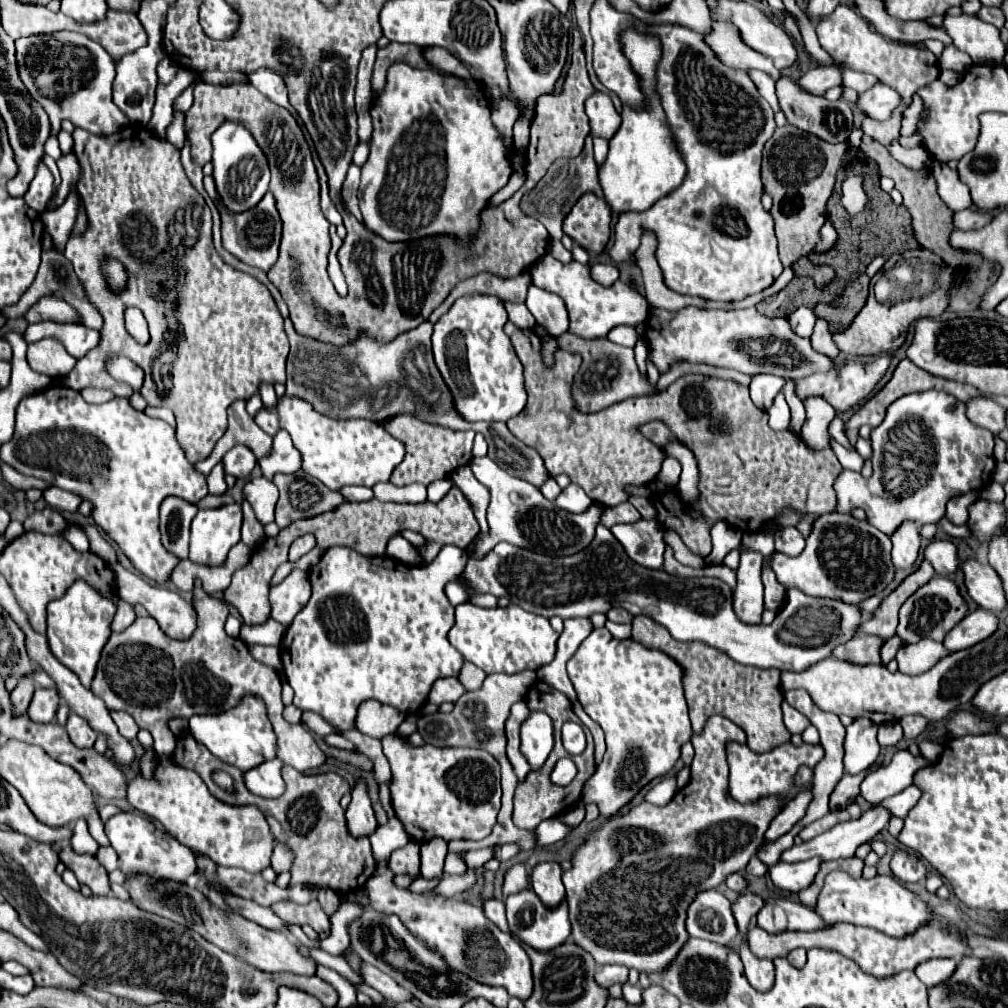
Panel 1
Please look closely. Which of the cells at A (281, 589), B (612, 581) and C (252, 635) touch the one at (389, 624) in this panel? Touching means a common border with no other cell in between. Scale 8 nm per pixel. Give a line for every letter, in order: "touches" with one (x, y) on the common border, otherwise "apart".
A: touches (307, 601)
B: touches (464, 568)
C: touches (283, 637)

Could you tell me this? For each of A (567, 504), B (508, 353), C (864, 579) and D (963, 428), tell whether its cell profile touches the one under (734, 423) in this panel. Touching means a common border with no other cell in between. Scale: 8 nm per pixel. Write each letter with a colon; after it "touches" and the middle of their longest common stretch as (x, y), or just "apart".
A: touches (583, 490)
B: touches (522, 369)
C: touches (824, 513)
D: touches (835, 489)

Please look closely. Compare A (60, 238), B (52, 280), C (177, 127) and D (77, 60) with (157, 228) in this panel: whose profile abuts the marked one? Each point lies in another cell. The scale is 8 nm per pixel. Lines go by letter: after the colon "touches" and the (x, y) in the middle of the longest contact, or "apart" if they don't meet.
A: touches (66, 244)
B: touches (84, 289)
C: touches (173, 143)
D: touches (98, 134)

